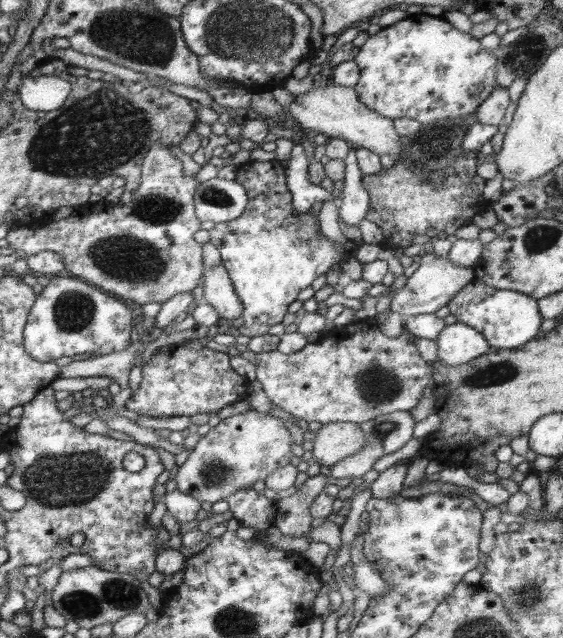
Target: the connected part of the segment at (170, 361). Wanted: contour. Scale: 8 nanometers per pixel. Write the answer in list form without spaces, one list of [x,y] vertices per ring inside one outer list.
[[[185,341],[183,344],[176,344],[176,345],[164,345],[164,347],[158,348],[156,352],[152,354],[148,361],[144,362],[144,366],[142,366],[142,381],[140,383],[140,389],[130,397],[130,399],[126,403],[126,408],[128,410],[137,412],[139,415],[146,416],[146,417],[153,417],[153,418],[163,418],[166,417],[176,417],[176,416],[192,416],[198,414],[208,414],[219,412],[224,407],[231,407],[234,401],[242,402],[242,399],[247,399],[246,395],[248,395],[249,387],[248,381],[244,379],[244,376],[240,377],[232,367],[230,367],[230,357],[226,355],[225,352],[222,351],[214,351],[208,347],[202,347],[200,350],[192,350],[191,348],[187,347],[187,343],[189,341]]]

